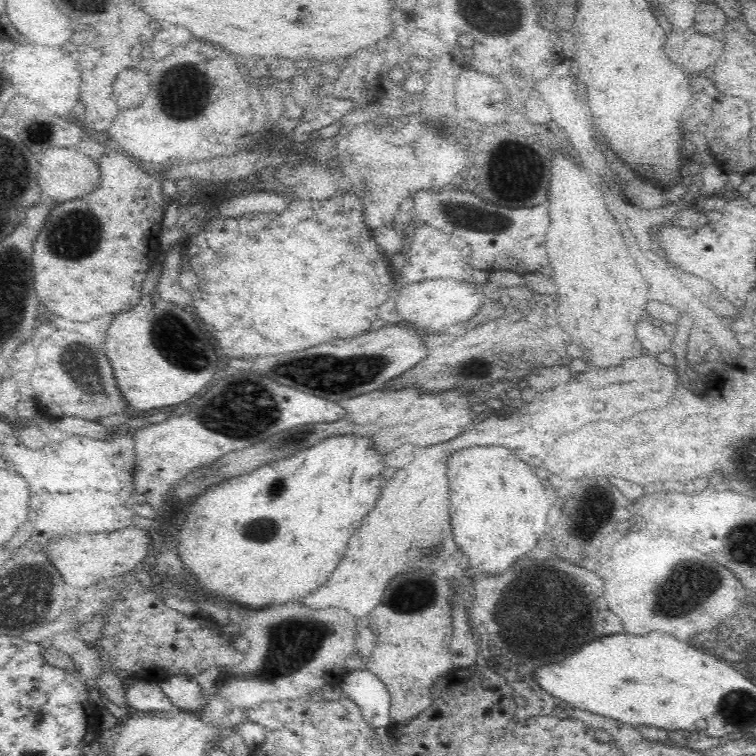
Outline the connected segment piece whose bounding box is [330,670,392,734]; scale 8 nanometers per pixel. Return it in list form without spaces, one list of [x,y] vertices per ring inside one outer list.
[[[352,670],[338,684],[340,686],[330,688],[340,688],[350,700],[354,700],[354,703],[362,708],[362,715],[368,724],[385,734],[392,722],[391,696],[384,683],[368,670]]]

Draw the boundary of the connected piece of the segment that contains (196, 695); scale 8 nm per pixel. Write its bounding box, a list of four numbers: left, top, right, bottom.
[159,675,203,710]

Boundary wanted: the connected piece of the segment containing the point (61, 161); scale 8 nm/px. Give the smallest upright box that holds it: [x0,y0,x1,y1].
[40,147,101,203]

